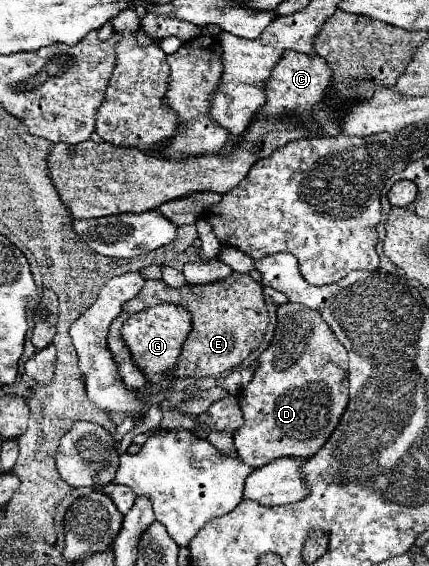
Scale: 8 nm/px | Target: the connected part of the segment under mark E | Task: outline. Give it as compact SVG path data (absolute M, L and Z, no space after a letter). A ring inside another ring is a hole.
M232 272L228 278L218 282L194 284L194 286L186 284L182 288L172 288L162 280L146 280L144 288L132 300L128 300L120 316L112 320L107 339L122 384L132 392L144 388L146 380L144 376L140 378L140 370L136 370L134 362L131 362L131 354L121 337L121 327L124 320L128 320L132 314L162 302L172 302L192 312L192 332L184 342L182 356L178 360L178 370L168 372L177 379L224 374L234 366L238 366L242 360L252 360L255 357L254 350L258 353L258 346L261 348L264 344L264 334L268 328L268 310L262 298L262 286L250 274Z

